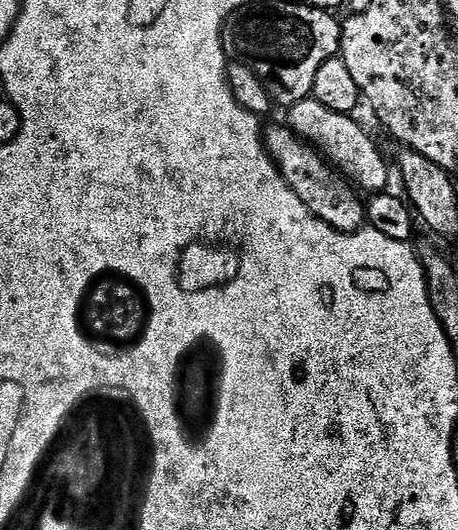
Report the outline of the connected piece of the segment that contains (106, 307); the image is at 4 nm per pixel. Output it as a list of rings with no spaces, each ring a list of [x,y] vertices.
[[[103,268],[103,272],[97,274],[81,309],[82,323],[93,337],[97,350],[115,352],[120,358],[127,356],[127,352],[135,352],[135,348],[147,340],[147,332],[151,332],[151,316],[155,316],[155,308],[151,308],[147,288],[143,288],[135,276],[127,276],[127,272],[118,272],[116,268]]]

